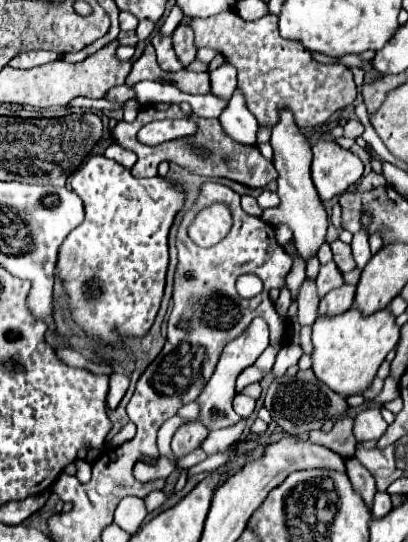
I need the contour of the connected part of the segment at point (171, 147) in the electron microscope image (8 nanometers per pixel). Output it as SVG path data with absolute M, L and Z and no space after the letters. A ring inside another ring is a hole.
M153 104L153 106L145 106L133 124L127 124L127 122L119 122L115 128L113 128L113 136L115 140L127 148L127 150L133 150L139 160L137 160L137 178L151 178L151 176L157 176L157 166L159 162L167 160L167 162L175 162L183 168L187 168L189 172L193 174L199 174L199 176L207 176L207 178L227 178L227 180L233 180L233 182L239 182L239 184L245 184L249 188L265 188L271 180L277 180L277 170L275 166L271 164L271 160L265 160L259 152L257 146L245 146L245 144L239 144L235 142L233 138L229 138L223 128L221 128L221 122L219 120L209 120L209 118L199 118L197 120L197 134L191 136L189 140L173 140L173 142L165 142L165 144L159 144L159 146L145 146L137 140L137 132L149 124L149 120L163 120L163 118L183 118L185 114L181 112L179 104Z

